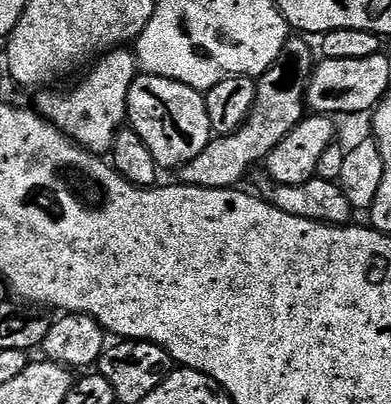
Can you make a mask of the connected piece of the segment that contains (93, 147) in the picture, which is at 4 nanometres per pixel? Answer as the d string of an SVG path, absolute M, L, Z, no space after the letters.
M133 50L108 51L85 72L87 75L71 91L39 90L35 94L38 96L35 97L34 104L32 104L33 110L47 123L57 127L63 136L69 137L77 143L79 147L91 153L109 152L114 145L114 136L127 122L128 93L132 81L139 71L140 68Z

